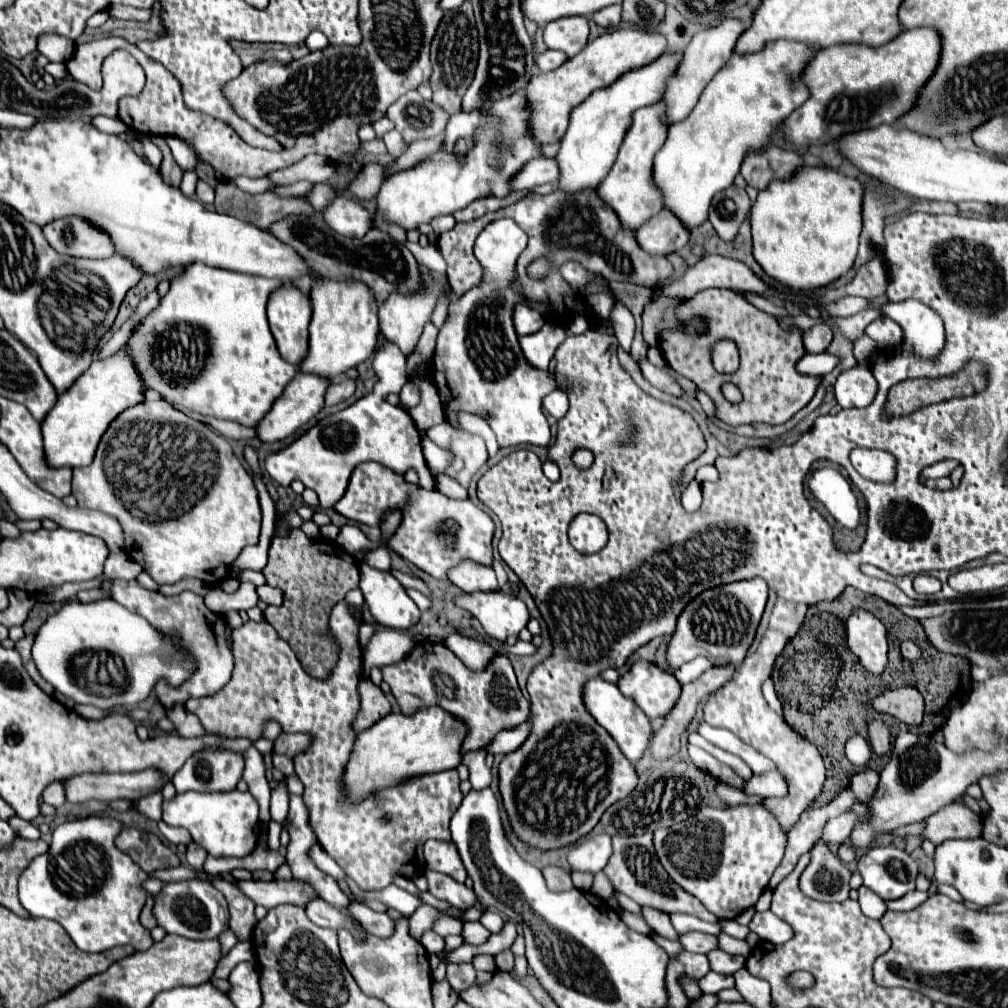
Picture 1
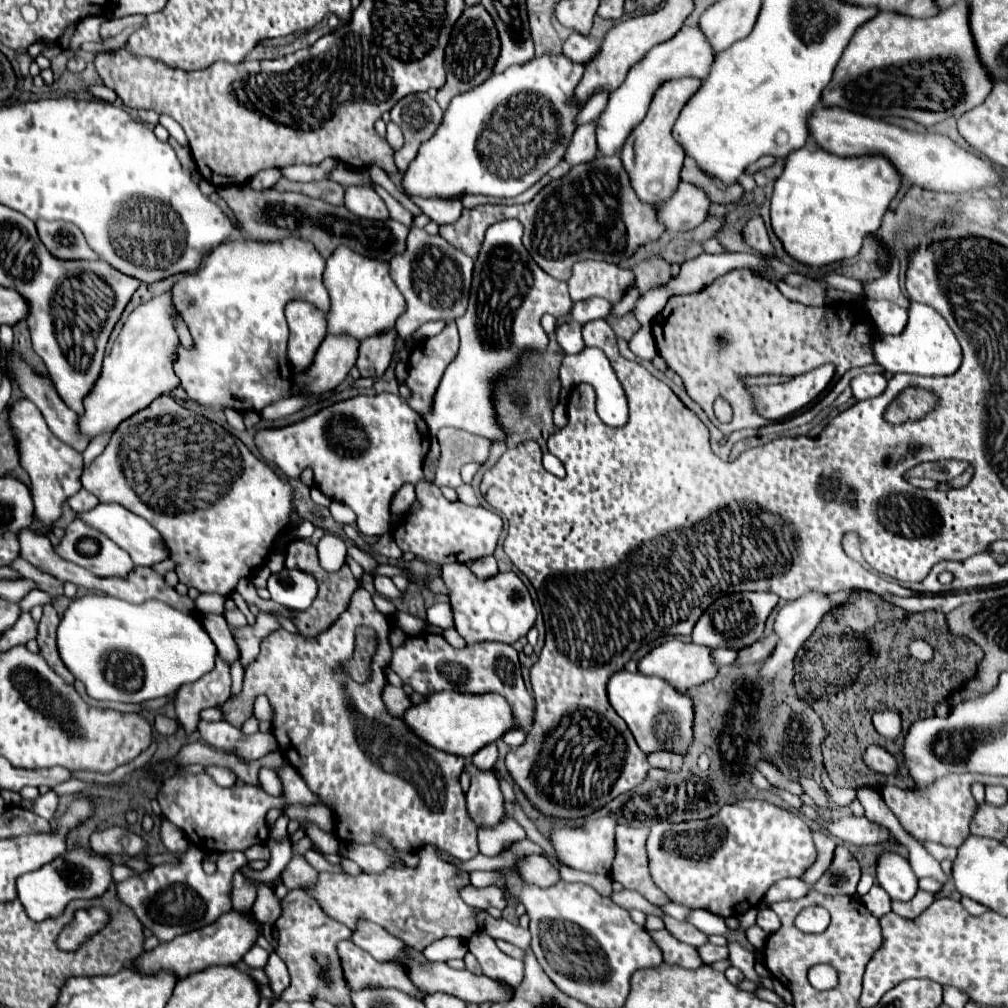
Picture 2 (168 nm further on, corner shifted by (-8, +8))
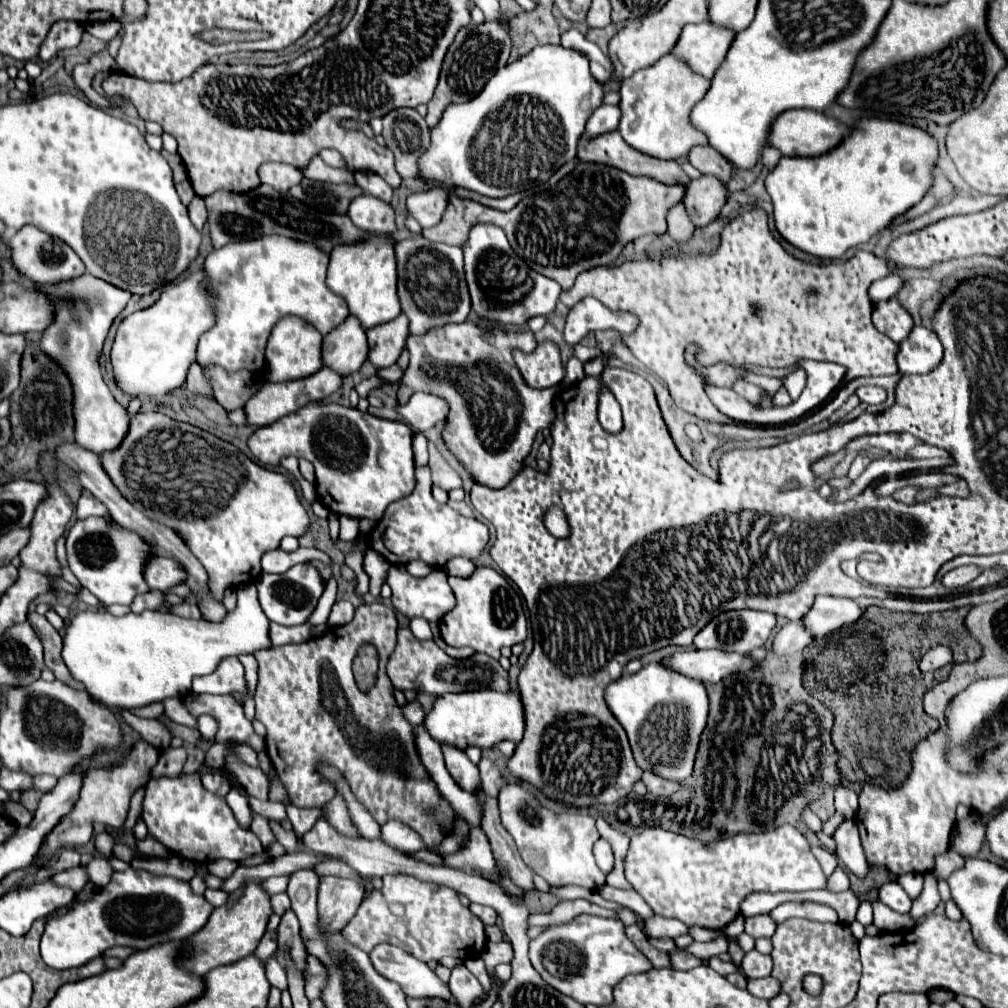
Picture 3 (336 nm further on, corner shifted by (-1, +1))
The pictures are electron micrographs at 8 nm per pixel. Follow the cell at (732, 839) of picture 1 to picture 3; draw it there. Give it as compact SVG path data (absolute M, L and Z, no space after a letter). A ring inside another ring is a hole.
M790 824L770 832L738 832L714 842L692 840L660 825L646 826L632 836L626 878L654 914L710 930L722 930L738 918L742 900L752 892L818 890L826 886L826 876L810 852L808 840Z

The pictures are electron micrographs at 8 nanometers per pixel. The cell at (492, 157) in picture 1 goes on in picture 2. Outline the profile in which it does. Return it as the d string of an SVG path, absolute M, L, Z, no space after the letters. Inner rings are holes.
M545 53L525 65L491 75L485 85L453 97L435 135L421 143L417 157L405 171L405 193L441 199L469 193L515 197L535 185L563 159L569 137L575 133L575 119L583 103L573 103L573 91L583 69L583 63L573 63L565 55Z

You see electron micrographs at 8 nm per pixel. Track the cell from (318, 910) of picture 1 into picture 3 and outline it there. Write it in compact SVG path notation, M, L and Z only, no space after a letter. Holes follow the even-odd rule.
M386 942L374 946L370 960L376 972L392 982L398 982L408 998L440 998L456 1002L450 986L442 982L426 962L414 960L414 956L398 946Z

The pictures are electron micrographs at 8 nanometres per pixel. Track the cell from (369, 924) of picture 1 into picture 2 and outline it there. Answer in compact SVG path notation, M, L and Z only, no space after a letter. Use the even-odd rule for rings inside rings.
M435 847L421 849L421 861L415 869L405 865L391 865L383 873L359 873L357 877L347 873L319 873L319 881L307 893L329 913L329 917L345 923L351 931L359 921L371 921L401 937L409 947L423 951L437 939L461 937L469 939L477 929L479 909L469 907L459 891L469 885L469 873L459 871L451 863L437 857Z

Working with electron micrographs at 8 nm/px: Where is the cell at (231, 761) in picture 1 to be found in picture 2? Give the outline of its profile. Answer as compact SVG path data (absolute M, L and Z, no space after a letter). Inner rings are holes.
M207 767L207 773L209 773L209 775L217 781L217 785L221 785L221 787L233 787L235 781L237 781L235 773L229 771L229 769L225 769L225 767Z

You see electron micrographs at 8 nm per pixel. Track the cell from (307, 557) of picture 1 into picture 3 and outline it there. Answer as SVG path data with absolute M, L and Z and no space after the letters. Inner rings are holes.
M362 644L354 658L354 678L360 690L370 690L376 682L378 672L378 652L372 644Z

